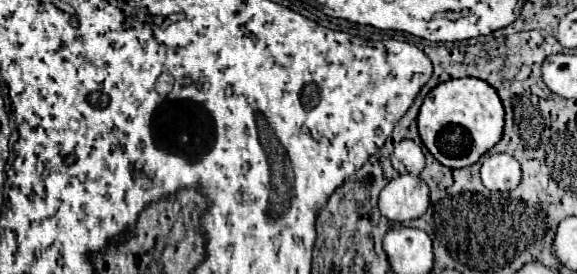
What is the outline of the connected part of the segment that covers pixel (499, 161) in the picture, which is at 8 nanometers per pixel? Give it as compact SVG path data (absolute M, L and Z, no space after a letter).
M494 154L482 162L482 184L488 190L510 192L522 180L520 164L510 154Z

